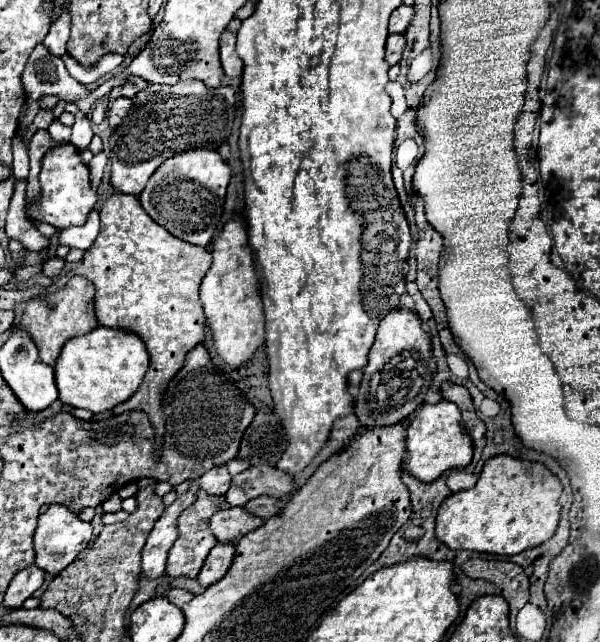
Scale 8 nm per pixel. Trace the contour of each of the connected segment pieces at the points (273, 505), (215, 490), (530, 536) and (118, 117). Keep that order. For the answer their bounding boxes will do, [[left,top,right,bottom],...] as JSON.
[[244,496,282,518],[200,466,232,496],[436,456,562,556],[108,98,134,128]]

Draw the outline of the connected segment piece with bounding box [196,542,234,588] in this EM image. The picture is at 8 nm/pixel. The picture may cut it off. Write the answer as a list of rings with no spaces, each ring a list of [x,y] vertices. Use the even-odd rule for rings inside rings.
[[[216,544],[216,548],[212,548],[212,552],[208,554],[208,560],[204,562],[204,568],[198,574],[198,582],[202,588],[208,588],[210,584],[216,584],[218,580],[224,578],[224,574],[228,572],[230,564],[234,560],[234,546],[232,544]]]

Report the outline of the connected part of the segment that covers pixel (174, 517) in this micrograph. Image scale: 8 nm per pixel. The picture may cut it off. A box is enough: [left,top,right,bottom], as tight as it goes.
[142,490,196,578]

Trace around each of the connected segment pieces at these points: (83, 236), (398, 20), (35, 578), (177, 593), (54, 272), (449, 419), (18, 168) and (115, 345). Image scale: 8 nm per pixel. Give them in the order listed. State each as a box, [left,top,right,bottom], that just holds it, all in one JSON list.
[[60,212,100,250],[390,4,414,34],[4,566,46,608],[168,590,192,606],[42,256,64,278],[406,402,474,482],[12,130,30,180],[54,326,150,414]]

